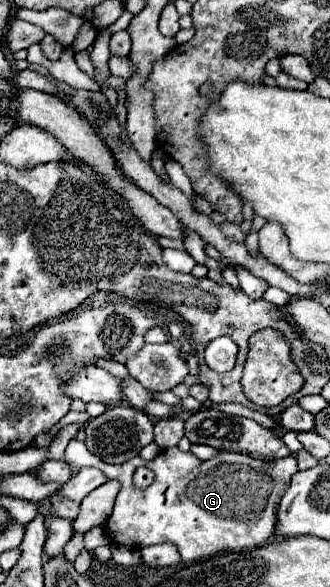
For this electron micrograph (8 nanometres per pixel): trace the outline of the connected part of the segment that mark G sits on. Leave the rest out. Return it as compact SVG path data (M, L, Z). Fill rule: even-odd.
M75 439L69 443L69 463L77 467L97 467L107 479L121 483L113 513L105 523L105 531L113 543L139 549L171 543L187 565L227 551L249 551L273 537L275 509L291 477L297 473L295 457L261 461L251 455L221 451L215 459L199 461L193 453L179 451L179 447L161 451L153 461L133 457L121 465L107 465L97 459L85 443ZM141 465L155 473L147 489L137 489L131 483L133 471Z

